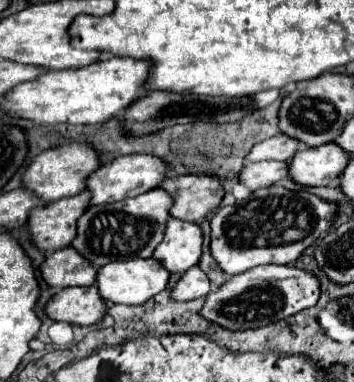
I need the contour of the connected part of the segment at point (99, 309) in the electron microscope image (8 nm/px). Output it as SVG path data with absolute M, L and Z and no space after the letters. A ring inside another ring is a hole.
M94 285L66 287L50 299L50 303L46 305L46 313L54 321L96 325L106 315L106 301Z

